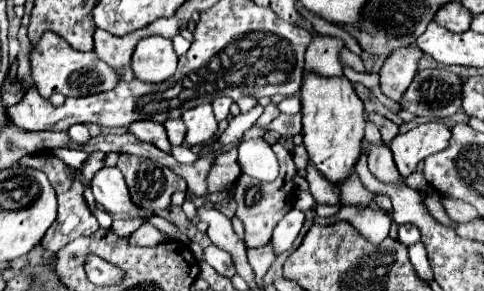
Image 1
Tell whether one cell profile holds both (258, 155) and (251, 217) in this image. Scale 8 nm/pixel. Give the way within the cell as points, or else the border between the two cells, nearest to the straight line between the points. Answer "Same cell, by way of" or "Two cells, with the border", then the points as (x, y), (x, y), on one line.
Two cells, with the border (241, 172), (244, 172), (248, 179), (274, 182), (279, 175), (279, 163), (271, 147)

